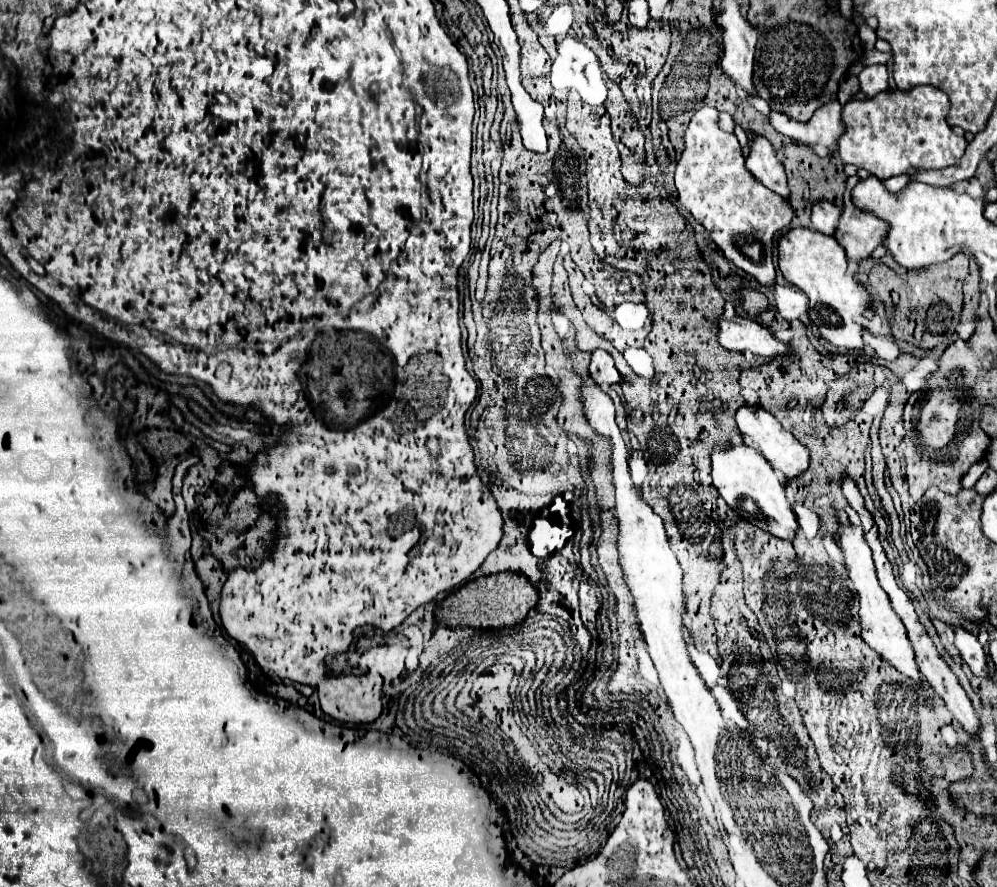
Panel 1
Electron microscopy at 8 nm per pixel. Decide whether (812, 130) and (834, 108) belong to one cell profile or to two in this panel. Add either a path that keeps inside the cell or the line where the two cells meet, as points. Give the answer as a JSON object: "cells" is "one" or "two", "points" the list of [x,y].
{"cells":"one","points":[[826,129]]}

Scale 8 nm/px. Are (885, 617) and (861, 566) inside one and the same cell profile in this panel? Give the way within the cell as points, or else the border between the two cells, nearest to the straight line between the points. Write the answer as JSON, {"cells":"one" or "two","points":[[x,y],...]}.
{"cells":"one","points":[[870,592]]}

